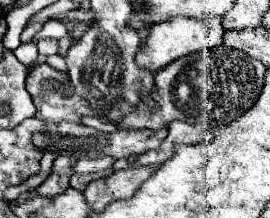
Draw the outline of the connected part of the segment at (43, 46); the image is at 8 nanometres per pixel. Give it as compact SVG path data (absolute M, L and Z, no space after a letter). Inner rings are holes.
M42 38L38 40L38 52L44 56L58 54L58 40L56 38Z

